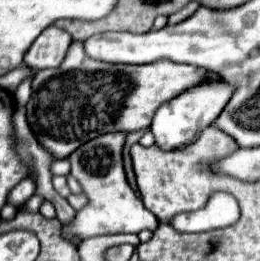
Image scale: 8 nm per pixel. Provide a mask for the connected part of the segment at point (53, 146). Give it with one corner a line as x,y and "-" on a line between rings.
70,51
58,69
36,71
32,79
32,99
26,105
28,123
32,131
36,131
38,141
54,157
64,159
92,137
112,131
132,133
150,127
152,117
162,103
178,97
192,85
198,85
210,77
212,73
206,69
174,63
168,59
148,65
112,65
94,61
84,53
72,57

